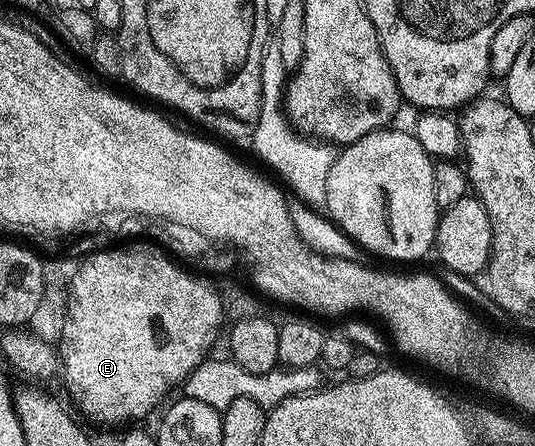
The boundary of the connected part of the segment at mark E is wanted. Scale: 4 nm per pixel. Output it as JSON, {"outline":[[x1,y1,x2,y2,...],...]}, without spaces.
{"outline":[[135,241,131,243,132,247,114,247,114,245,108,246,106,250,101,250,97,252,93,252,91,255,88,255,86,258,82,260,76,266,75,273,71,277,71,282,69,284,69,290,67,292,67,301,65,304,65,314,63,316,63,334,60,335,59,341,57,344,57,354,61,360,61,375,64,375,67,378,67,391,71,394,71,399,75,402,74,410,78,412,80,416,84,415,85,418,88,419,91,423,127,423,123,425,131,425,134,419,143,419,147,414,150,413,151,410,154,409,155,406,158,405,159,402,162,401,163,398,166,397,167,394,170,393,171,390,178,388,180,384,182,384,183,380,187,378,189,372,192,371,197,364,202,363,204,359,208,358,212,354,211,346,215,343,215,338,219,335,219,326,225,323,224,318,224,300,221,298,219,300,219,295,214,291,213,288,210,287,207,283,202,283,201,280,198,279,195,275,190,275,187,271,182,271,181,268,178,267,177,264,174,263,173,260,170,259,167,255,162,255,161,252,158,251,160,248,158,246,152,245,147,241]]}

